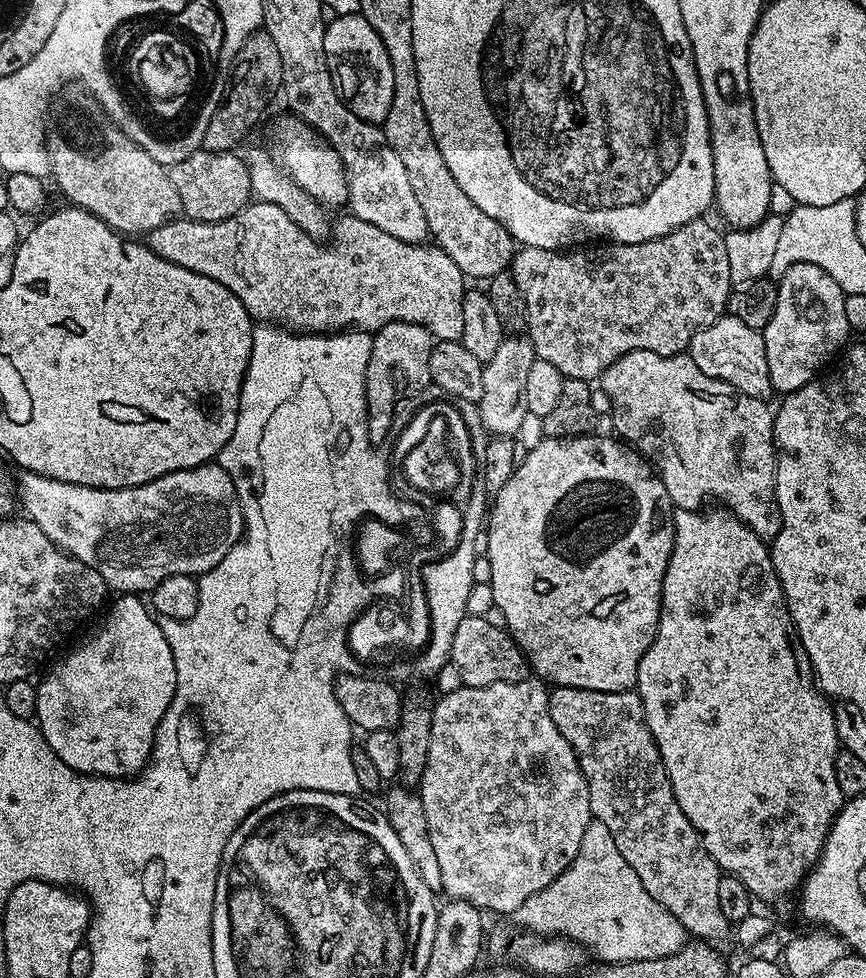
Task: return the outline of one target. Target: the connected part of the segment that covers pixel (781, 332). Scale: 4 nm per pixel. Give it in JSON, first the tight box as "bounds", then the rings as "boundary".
{"bounds":[762,263,850,393],"boundary":[[[808,263],[792,265],[778,280],[778,302],[774,306],[774,314],[766,327],[762,329],[770,382],[777,393],[793,392],[817,379],[819,372],[816,371],[836,351],[839,353],[845,347],[844,339],[847,338],[848,334],[850,335],[850,327],[846,318],[845,297],[846,293],[840,288],[839,282],[822,266]]]}

